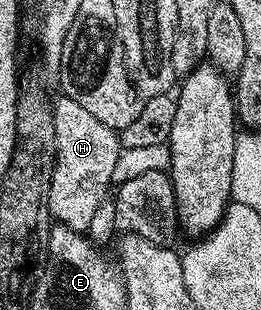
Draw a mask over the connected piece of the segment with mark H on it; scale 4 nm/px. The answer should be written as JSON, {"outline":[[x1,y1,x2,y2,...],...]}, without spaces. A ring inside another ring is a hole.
{"outline":[[62,94,54,98,52,104,57,152,50,185,49,211,53,217,65,221,70,231,85,233,91,225,91,217,95,217,95,200,102,194,102,187,112,182,115,161,119,161,123,148,118,132,107,129,107,125,103,125,103,121,96,119,92,113,87,113,79,101,71,101,71,97]]}

